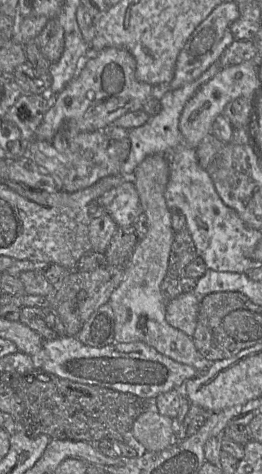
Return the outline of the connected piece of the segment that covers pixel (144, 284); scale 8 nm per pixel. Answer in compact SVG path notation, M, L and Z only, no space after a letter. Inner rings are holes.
M164 154L147 156L129 178L135 185L143 214L146 216L147 233L143 239L137 241L125 265L123 277L108 301L115 317L114 342L143 342L170 359L193 366L199 374L206 373L211 362L196 350L192 336L168 324L165 318L166 301L160 291L161 282L167 275L174 236L171 215L164 196L169 180L167 157Z

